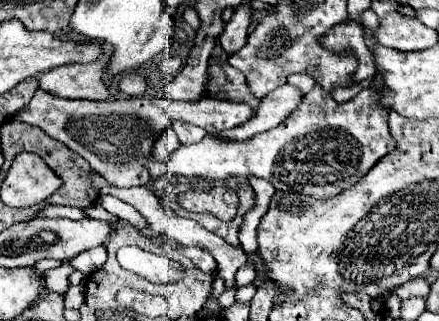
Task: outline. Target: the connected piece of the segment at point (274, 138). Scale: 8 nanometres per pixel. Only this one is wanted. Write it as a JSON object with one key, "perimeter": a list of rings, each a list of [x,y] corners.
{"perimeter":[[[315,85],[275,129],[259,133],[243,143],[227,143],[215,135],[207,135],[195,145],[181,145],[167,163],[149,157],[145,165],[153,179],[169,169],[187,179],[215,181],[229,177],[259,177],[283,193],[331,199],[355,185],[381,157],[393,151],[395,141],[387,127],[387,113],[387,107],[375,107],[375,91],[371,91],[371,87],[361,89],[361,93],[347,103],[337,103]]]}

